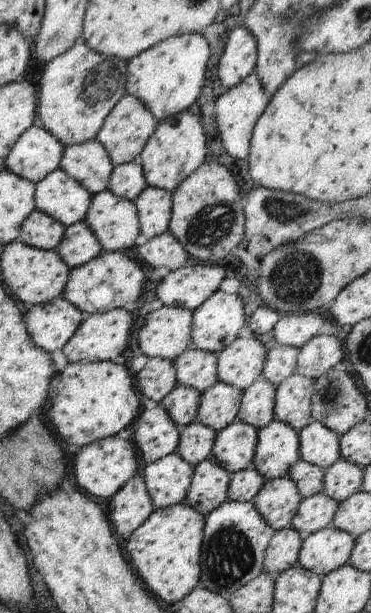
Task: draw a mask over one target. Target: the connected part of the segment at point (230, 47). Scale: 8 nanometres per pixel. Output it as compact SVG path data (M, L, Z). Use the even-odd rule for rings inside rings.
M244 25L229 33L217 67L218 79L224 89L240 85L255 71L257 51L256 38Z

